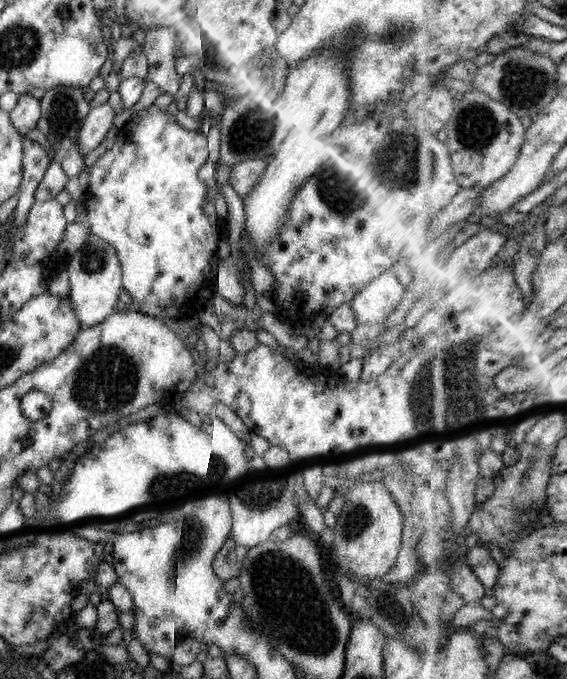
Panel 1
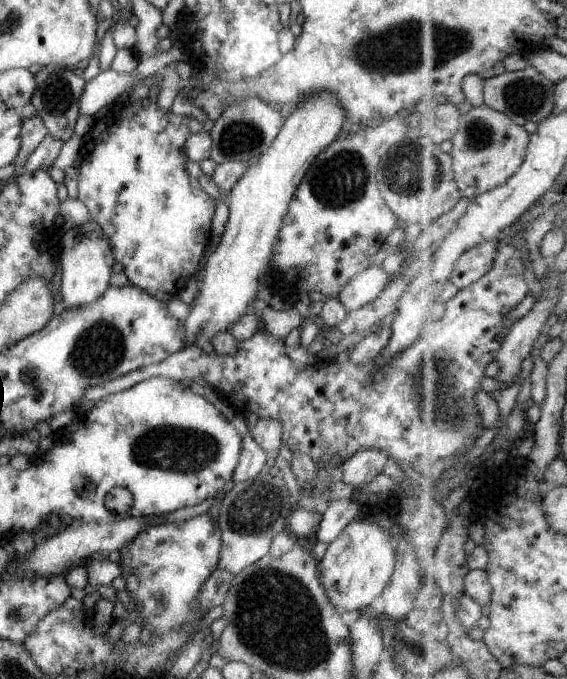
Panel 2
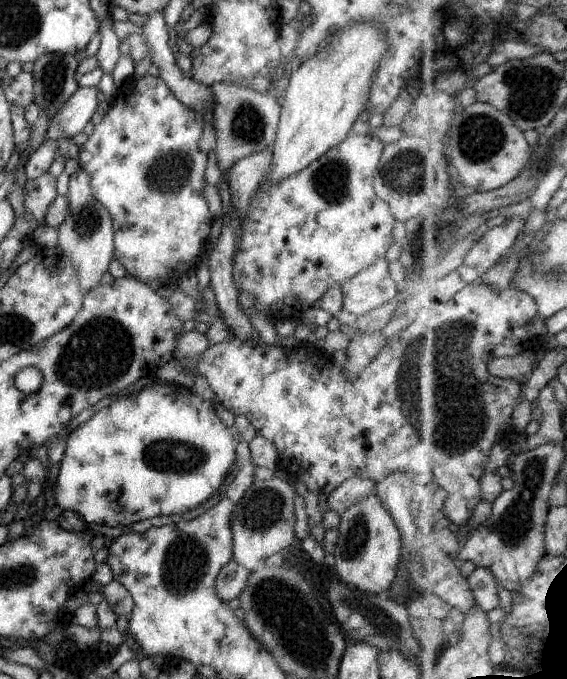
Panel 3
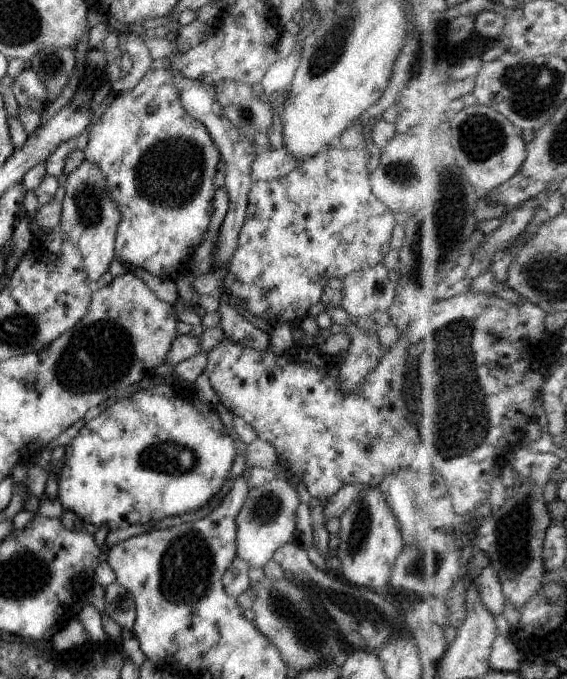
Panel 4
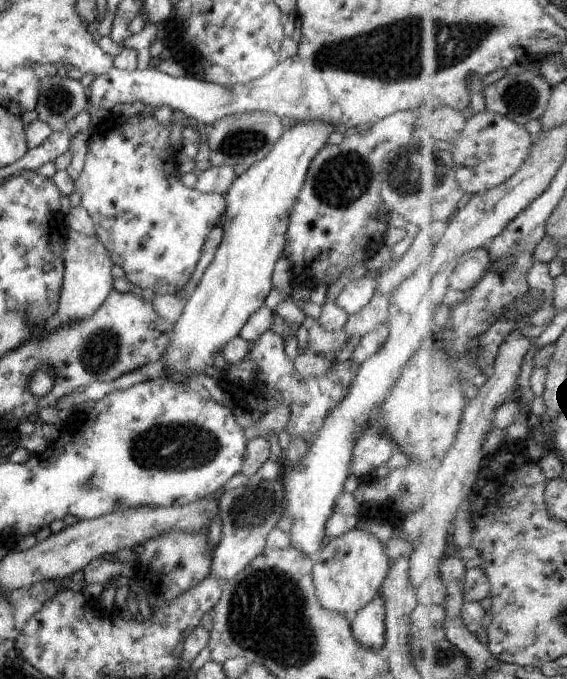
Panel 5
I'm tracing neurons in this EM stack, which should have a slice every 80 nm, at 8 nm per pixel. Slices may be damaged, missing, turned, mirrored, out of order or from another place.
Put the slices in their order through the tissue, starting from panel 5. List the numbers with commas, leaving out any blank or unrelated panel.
5, 2, 1, 3, 4

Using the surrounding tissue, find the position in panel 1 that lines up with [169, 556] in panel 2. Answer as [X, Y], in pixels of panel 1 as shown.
[172, 559]

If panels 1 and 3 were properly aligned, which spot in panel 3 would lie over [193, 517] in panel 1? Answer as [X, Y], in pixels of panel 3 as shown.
[190, 542]

